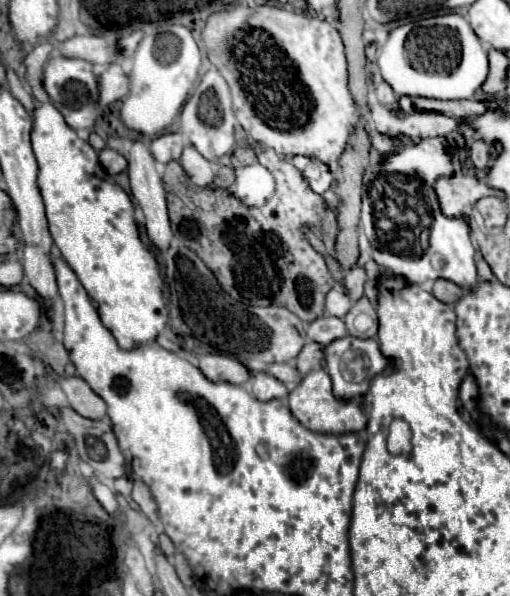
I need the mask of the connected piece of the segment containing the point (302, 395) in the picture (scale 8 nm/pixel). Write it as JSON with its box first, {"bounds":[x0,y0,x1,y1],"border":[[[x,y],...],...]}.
{"bounds":[289,369,367,433],"border":[[[325,369],[311,371],[299,381],[299,385],[289,393],[289,409],[301,425],[305,425],[307,429],[317,431],[317,433],[355,433],[355,431],[365,429],[365,425],[367,425],[363,411],[359,409],[359,405],[353,399],[341,401],[341,399],[333,397],[331,377],[327,375]]]}

